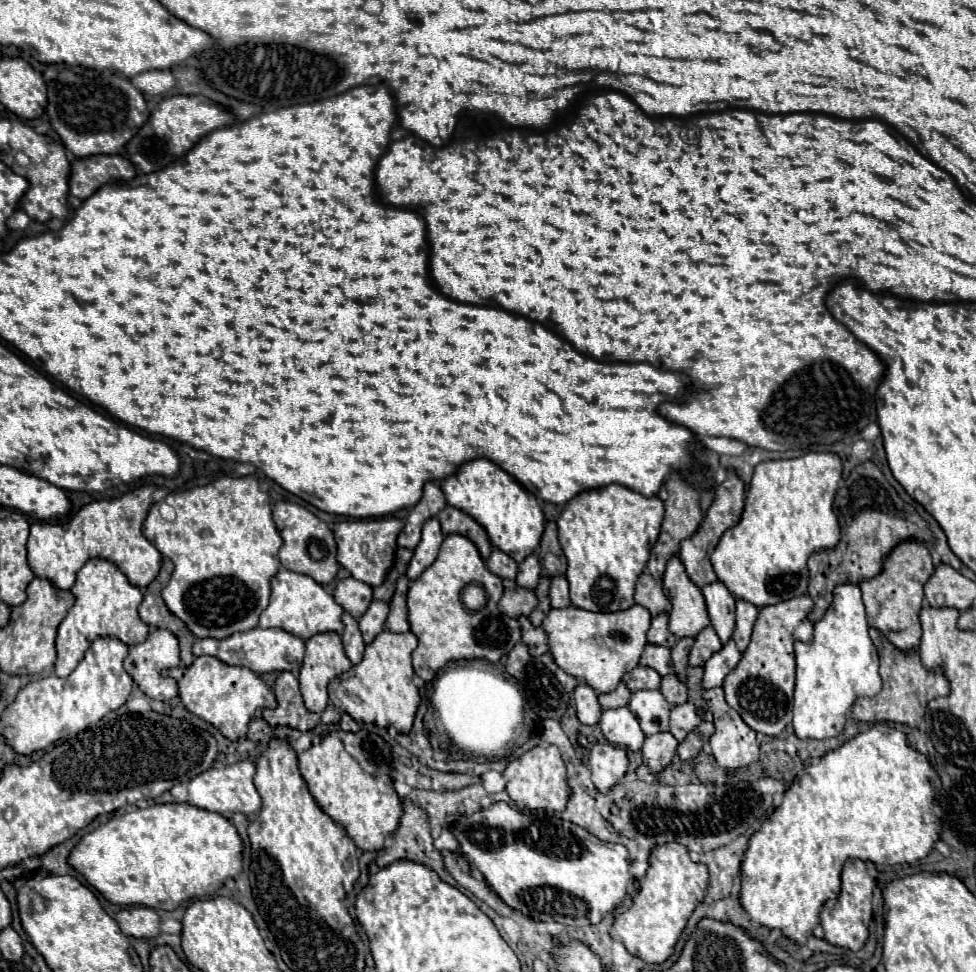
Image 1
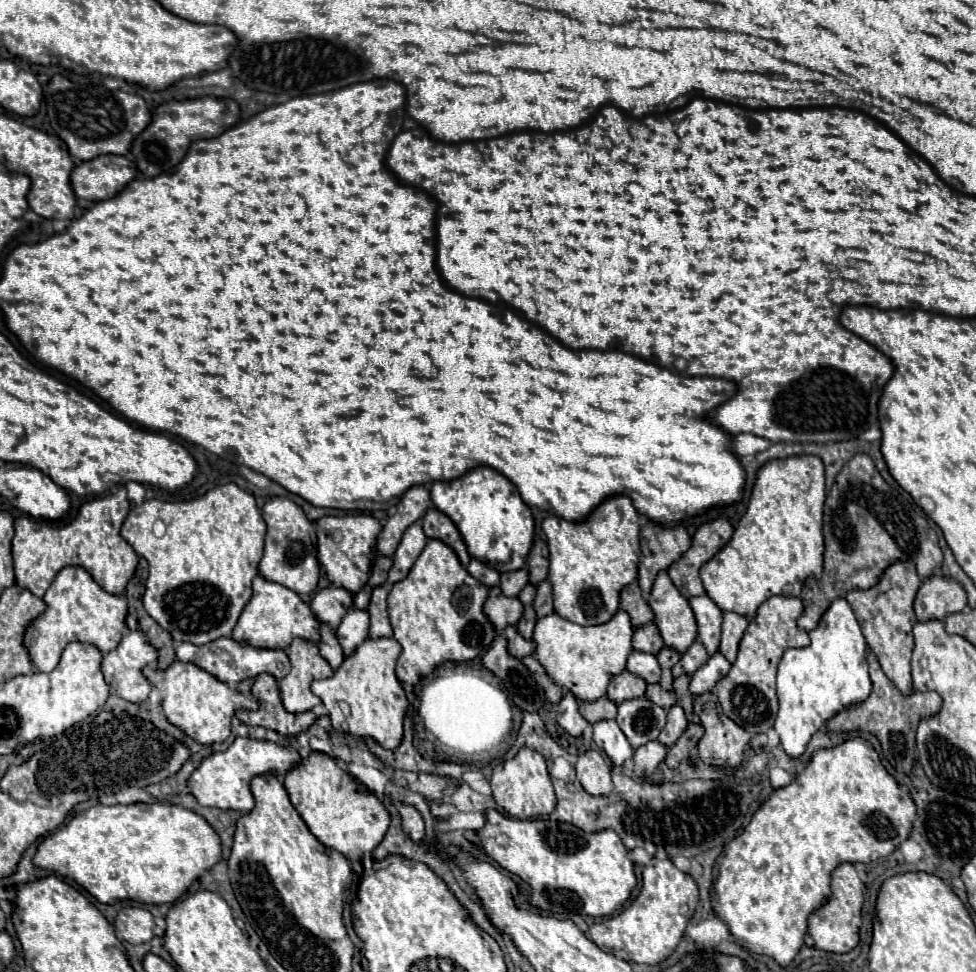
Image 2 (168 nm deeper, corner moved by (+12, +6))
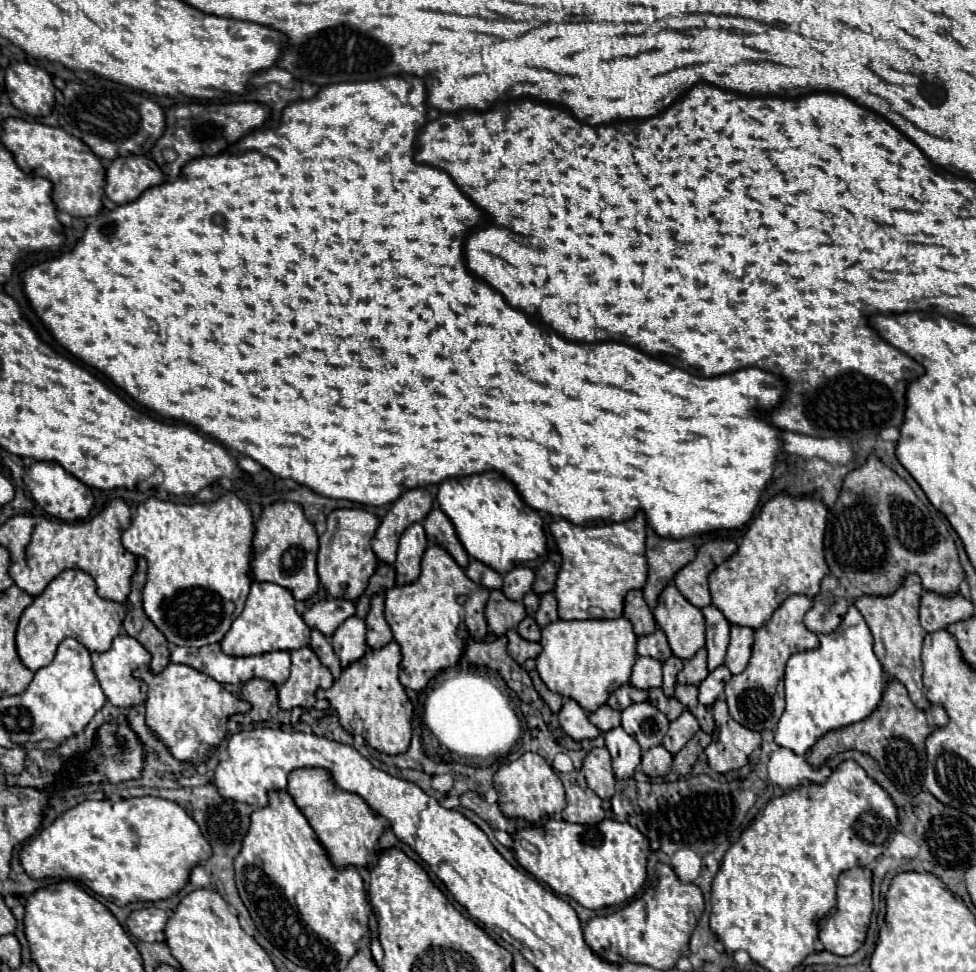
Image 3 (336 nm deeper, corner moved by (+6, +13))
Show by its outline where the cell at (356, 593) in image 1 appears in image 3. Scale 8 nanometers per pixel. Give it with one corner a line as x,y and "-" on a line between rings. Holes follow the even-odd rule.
325,599
315,603
305,615
303,621
309,629
317,629
325,637
331,637
335,629
355,613
355,605
345,599

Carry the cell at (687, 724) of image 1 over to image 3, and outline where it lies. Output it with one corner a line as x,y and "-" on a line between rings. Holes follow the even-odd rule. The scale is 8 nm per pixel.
683,711
683,715
675,721
671,721
669,725
669,731
663,739
663,747
675,755
677,751
681,751
681,747
699,731
699,723
697,719
689,713
689,711

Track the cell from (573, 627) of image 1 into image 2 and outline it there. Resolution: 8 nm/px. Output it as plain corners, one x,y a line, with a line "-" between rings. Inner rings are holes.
617,610
617,614
609,622
599,626
579,626
575,622
559,618
559,614
553,612
539,618
535,624
535,658
547,670
551,680
573,692
577,700
597,700
607,692
609,680
625,670
627,656
633,650
631,636
633,624
631,616
625,610

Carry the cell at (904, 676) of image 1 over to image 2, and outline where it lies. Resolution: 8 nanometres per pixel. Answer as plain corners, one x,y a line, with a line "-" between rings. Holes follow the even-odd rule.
867,650
867,664
869,664
869,674
873,682
873,690
867,700
857,702
839,714
835,714
829,720
829,730
833,732
847,732
847,730
863,730
863,732
873,732
883,746
883,758
893,770
901,770
905,774
911,772
913,762
917,758
915,754
915,730
919,724
919,718
931,716
941,708
941,696
937,692
917,692
913,690
911,694
899,692
899,688
885,676
881,670
875,654

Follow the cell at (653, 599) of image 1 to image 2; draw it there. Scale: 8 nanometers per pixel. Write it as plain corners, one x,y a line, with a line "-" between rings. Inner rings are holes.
631,582
631,584
627,584
621,590
621,604
619,606
631,616
633,626
641,626
641,624
653,622
653,618
655,618
651,606
643,598
643,592
641,592
637,582

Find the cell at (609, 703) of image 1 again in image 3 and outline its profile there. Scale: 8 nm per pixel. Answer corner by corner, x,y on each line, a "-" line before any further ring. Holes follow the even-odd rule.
601,705
595,713
589,713
589,721
599,729
599,731
611,731
613,727
621,725
621,713
613,711
609,705

